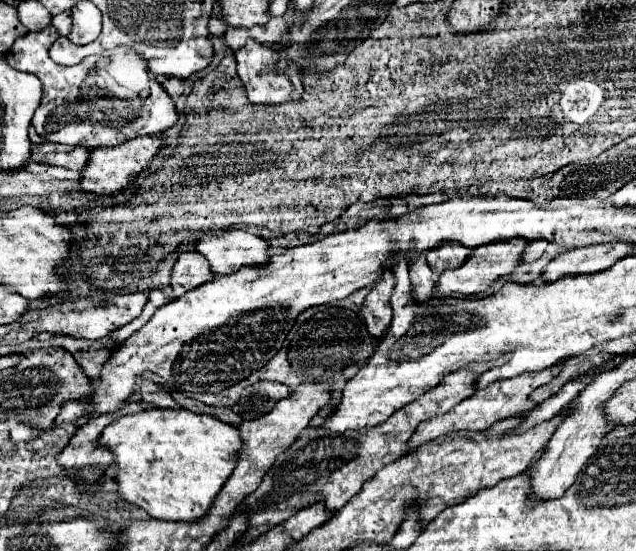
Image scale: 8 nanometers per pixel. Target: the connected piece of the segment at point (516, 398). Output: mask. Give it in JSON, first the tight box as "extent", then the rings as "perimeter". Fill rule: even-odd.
{"extent":[407,368,557,450],"perimeter":[[[545,368],[541,372],[527,372],[527,374],[521,374],[521,376],[515,376],[515,378],[509,378],[509,380],[497,380],[493,384],[489,384],[489,388],[465,398],[461,404],[457,404],[453,410],[449,410],[449,414],[441,414],[441,416],[435,416],[435,418],[429,418],[425,422],[421,422],[415,430],[415,434],[411,436],[411,440],[407,442],[409,450],[415,450],[417,446],[429,442],[429,440],[435,440],[439,436],[447,436],[451,432],[459,432],[459,430],[487,430],[493,422],[499,422],[503,418],[511,418],[519,412],[527,412],[527,410],[533,410],[535,408],[535,402],[529,400],[529,394],[539,388],[541,384],[547,384],[553,376],[557,374],[557,368]]]}

